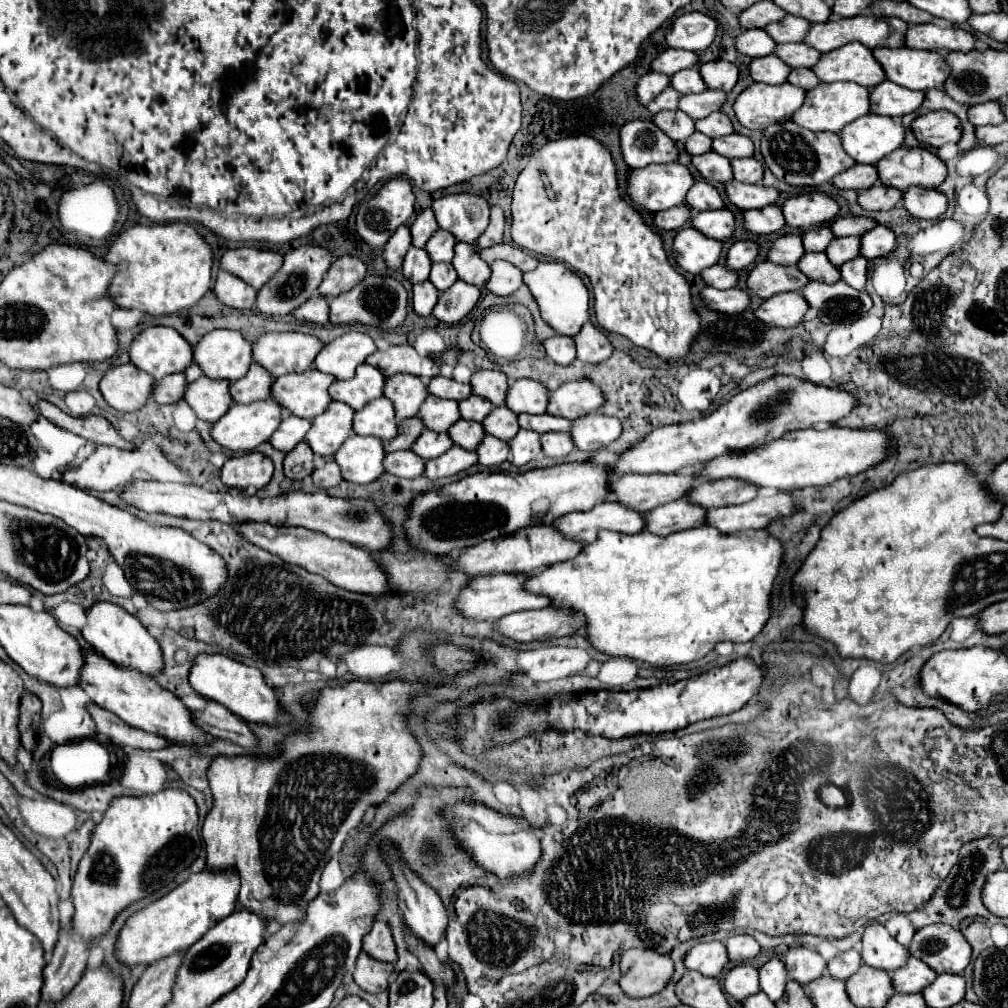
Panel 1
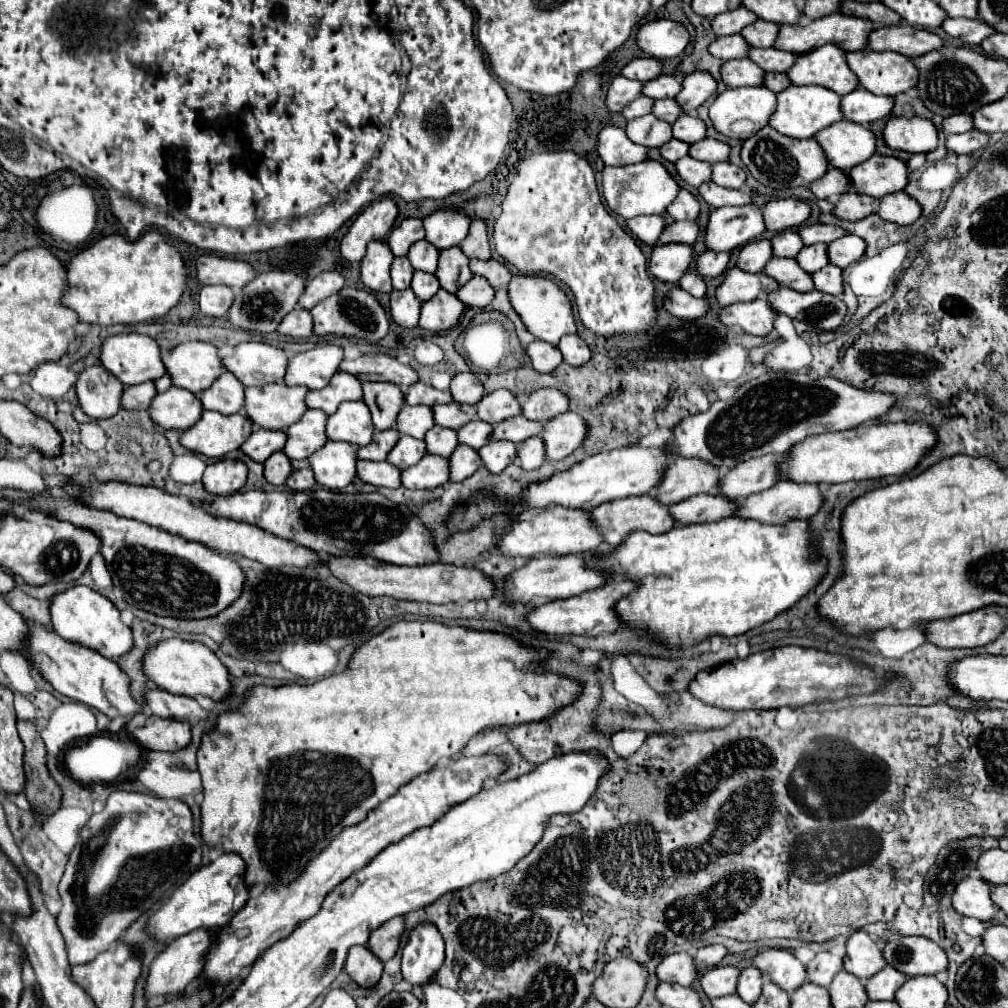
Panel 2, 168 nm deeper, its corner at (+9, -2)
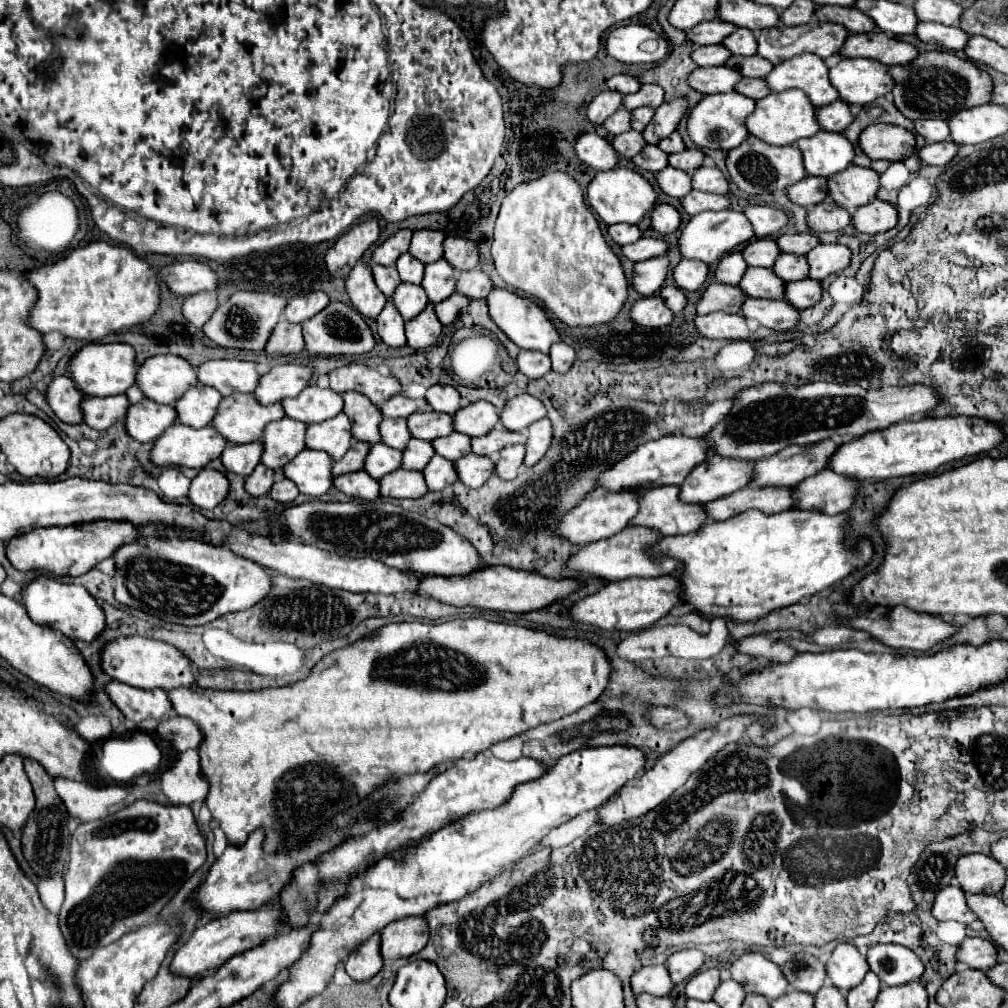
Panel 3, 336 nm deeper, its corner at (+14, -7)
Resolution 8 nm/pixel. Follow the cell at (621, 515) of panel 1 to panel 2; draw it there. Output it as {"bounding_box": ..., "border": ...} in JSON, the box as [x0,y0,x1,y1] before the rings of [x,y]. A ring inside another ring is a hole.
{"bounding_box":[591,495,675,547],"border":[[[639,495],[639,497],[627,497],[627,499],[603,503],[591,511],[591,523],[599,531],[599,535],[603,537],[603,545],[607,547],[617,547],[627,537],[627,533],[635,529],[643,529],[647,533],[663,533],[675,525],[673,517],[669,515],[669,509],[651,495]]]}

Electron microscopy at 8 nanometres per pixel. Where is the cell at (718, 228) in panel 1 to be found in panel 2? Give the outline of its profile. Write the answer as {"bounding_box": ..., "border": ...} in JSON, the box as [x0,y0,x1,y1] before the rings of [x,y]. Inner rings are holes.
{"bounding_box":[659,221,699,245],"border":[[[675,221],[659,237],[659,243],[687,243],[693,245],[699,235],[699,221]]]}

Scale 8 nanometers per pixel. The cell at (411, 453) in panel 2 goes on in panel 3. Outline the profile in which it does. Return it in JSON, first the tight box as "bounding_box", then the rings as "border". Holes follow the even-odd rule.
{"bounding_box":[364,442,402,480],"border":[[[378,442],[370,446],[370,452],[364,460],[364,472],[370,474],[374,480],[380,480],[384,474],[396,470],[402,462],[402,452],[394,448],[386,448],[386,444]]]}

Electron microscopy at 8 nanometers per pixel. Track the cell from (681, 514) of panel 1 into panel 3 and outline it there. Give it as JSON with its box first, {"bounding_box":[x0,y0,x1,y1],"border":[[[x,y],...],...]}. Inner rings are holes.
{"bounding_box":[704,488,796,520],"border":[[[742,488],[730,496],[718,498],[714,502],[704,504],[706,512],[712,520],[726,520],[746,510],[762,510],[762,512],[782,512],[790,510],[796,504],[792,488]]]}

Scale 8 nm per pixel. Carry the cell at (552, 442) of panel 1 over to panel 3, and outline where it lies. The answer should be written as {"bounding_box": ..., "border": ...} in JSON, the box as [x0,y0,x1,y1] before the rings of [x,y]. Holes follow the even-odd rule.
{"bounding_box":[494,444,524,480],"border":[[[514,444],[510,448],[502,448],[502,452],[496,458],[496,468],[494,474],[500,476],[502,480],[512,480],[518,474],[518,468],[524,462],[524,446]]]}

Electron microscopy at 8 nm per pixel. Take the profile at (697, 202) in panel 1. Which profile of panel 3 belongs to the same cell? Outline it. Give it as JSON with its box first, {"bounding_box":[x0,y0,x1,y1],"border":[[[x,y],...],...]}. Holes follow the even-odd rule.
{"bounding_box":[650,204,680,236],"border":[[[670,204],[656,206],[652,210],[652,216],[650,218],[652,218],[652,222],[650,222],[652,230],[656,230],[660,236],[668,236],[668,234],[672,234],[680,226],[680,214]]]}

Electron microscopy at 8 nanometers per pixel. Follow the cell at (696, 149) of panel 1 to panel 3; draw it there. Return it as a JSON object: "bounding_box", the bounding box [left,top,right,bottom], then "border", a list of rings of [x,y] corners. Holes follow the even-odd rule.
{"bounding_box":[632,146,668,174],"border":[[[646,146],[646,148],[642,148],[642,152],[638,152],[638,156],[632,158],[632,162],[638,168],[656,174],[668,166],[668,154],[662,152],[658,146]]]}

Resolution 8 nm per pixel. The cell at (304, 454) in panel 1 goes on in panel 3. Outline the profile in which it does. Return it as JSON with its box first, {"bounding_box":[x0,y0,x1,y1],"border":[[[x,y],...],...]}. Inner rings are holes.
{"bounding_box":[244,464,274,498],"border":[[[258,464],[258,466],[254,468],[254,472],[246,478],[244,490],[246,490],[250,496],[258,498],[258,496],[266,496],[266,494],[270,492],[272,484],[274,484],[274,472],[272,472],[270,468]]]}

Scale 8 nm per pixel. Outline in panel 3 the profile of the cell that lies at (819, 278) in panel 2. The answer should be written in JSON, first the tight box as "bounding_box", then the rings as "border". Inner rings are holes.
{"bounding_box":[786,280,822,310],"border":[[[798,280],[786,284],[786,302],[792,304],[796,310],[804,310],[808,306],[814,306],[822,296],[822,286],[818,280]]]}

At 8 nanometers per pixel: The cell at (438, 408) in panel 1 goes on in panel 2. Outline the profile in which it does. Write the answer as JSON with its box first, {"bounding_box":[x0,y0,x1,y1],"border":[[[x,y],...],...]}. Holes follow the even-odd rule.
{"bounding_box":[397,407,435,439],"border":[[[403,407],[403,411],[397,417],[397,429],[403,435],[423,439],[423,435],[435,425],[435,419],[431,415],[431,407]]]}

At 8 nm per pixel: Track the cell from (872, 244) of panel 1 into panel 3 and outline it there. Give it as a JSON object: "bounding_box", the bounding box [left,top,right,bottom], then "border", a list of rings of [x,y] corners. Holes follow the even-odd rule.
{"bounding_box":[806,244,850,280],"border":[[[818,244],[810,254],[806,254],[810,274],[808,278],[824,280],[830,274],[842,272],[850,264],[850,250],[842,244]]]}

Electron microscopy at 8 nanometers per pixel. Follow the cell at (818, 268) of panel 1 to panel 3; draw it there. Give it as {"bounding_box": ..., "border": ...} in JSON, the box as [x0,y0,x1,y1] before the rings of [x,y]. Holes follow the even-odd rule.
{"bounding_box":[738,268,784,298],"border":[[[748,268],[746,276],[742,276],[742,284],[738,286],[746,292],[748,298],[782,298],[784,282],[770,268]]]}

